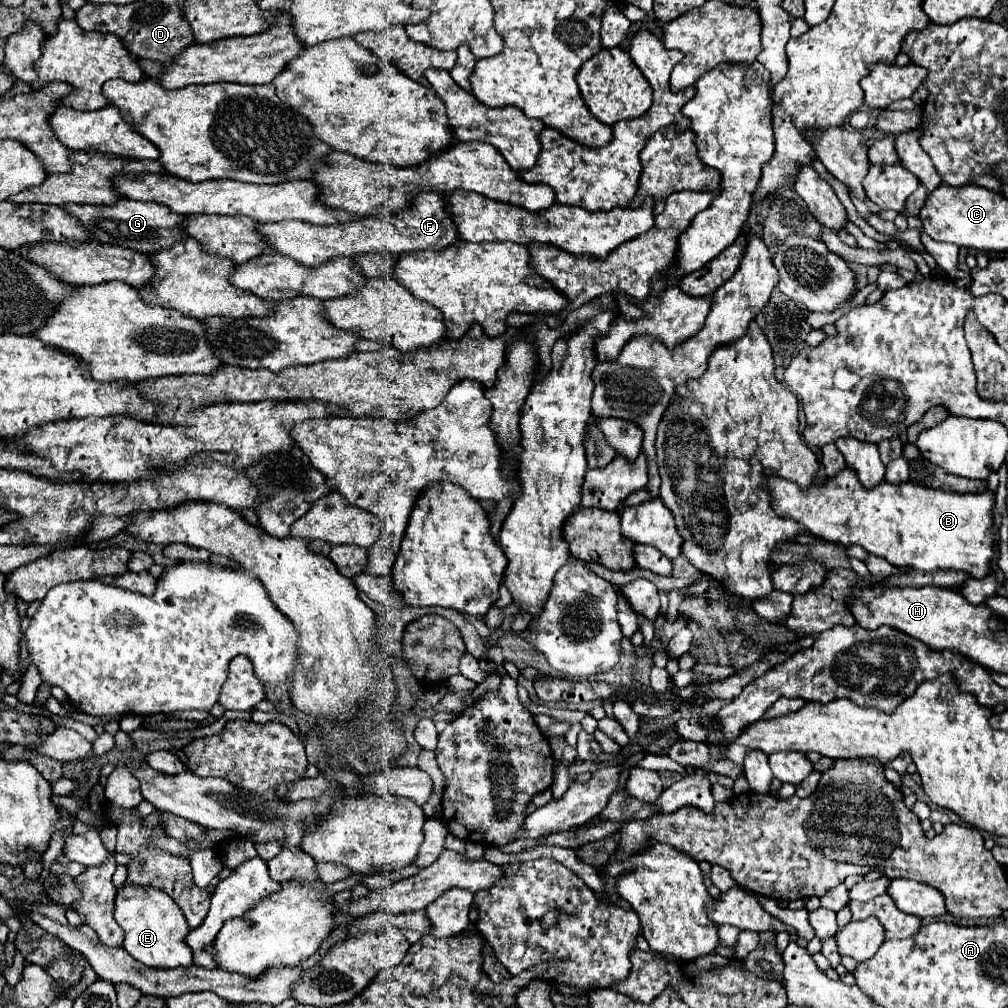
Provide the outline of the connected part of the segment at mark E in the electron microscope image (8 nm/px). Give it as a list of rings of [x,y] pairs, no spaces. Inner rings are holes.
[[[124,883],[116,895],[114,917],[126,933],[124,949],[136,961],[144,963],[146,967],[154,967],[154,969],[158,969],[158,967],[174,969],[174,967],[192,965],[192,949],[186,945],[186,935],[190,933],[190,927],[180,911],[180,907],[164,891]]]

